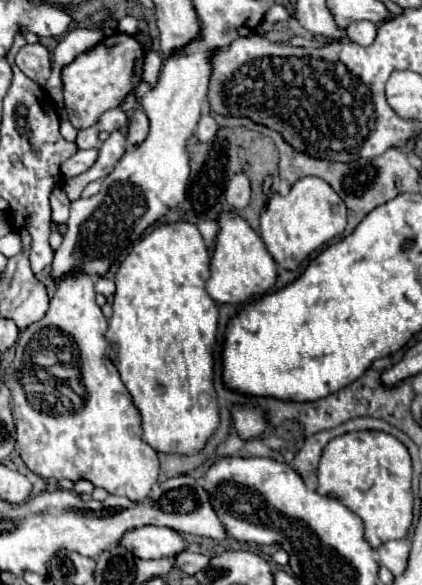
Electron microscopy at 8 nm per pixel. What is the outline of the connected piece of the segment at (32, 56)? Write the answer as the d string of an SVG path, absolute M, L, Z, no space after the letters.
M42 43L24 45L16 55L16 65L24 75L28 75L32 81L44 87L50 75L50 55Z

